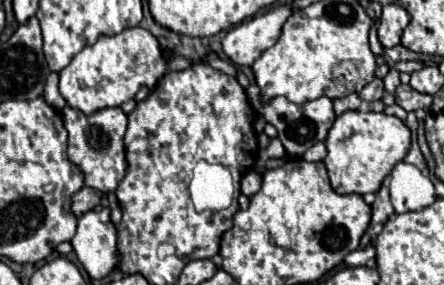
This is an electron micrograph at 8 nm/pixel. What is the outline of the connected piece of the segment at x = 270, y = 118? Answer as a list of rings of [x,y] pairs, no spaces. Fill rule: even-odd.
[[[250,84],[250,88],[246,90],[246,94],[248,94],[248,100],[250,100],[252,108],[268,124],[272,124],[278,130],[278,138],[284,144],[288,156],[302,156],[310,146],[314,146],[316,142],[326,140],[328,130],[330,130],[332,122],[336,120],[334,110],[332,110],[332,100],[326,98],[326,96],[316,98],[316,100],[310,100],[310,102],[304,102],[302,106],[298,106],[298,104],[292,104],[290,100],[280,98],[280,96],[276,100],[262,100],[260,88],[256,84]]]

